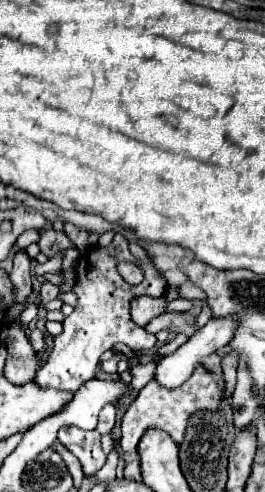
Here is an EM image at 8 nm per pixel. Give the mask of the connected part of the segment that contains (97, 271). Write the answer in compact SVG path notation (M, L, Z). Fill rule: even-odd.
M114 235L114 241L106 249L90 249L78 263L78 283L74 285L74 293L78 295L78 303L70 317L64 319L64 329L54 337L54 349L48 355L48 361L38 369L34 383L42 389L58 389L58 391L78 391L86 381L92 379L92 367L98 365L98 359L104 351L112 349L116 343L128 345L132 351L152 349L156 337L146 329L138 327L130 319L130 299L138 295L162 297L166 293L164 277L154 269L148 257L136 259L128 251L128 241L122 235ZM120 261L134 261L144 269L144 281L136 287L124 283L118 275L116 265Z

